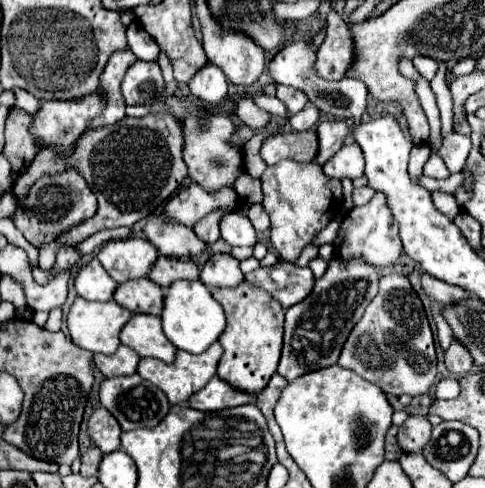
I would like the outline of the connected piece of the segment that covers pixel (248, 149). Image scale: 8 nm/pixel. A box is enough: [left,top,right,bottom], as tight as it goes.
[245,129,282,179]

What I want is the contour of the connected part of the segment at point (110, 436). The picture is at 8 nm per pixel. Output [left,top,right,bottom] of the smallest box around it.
[88,407,120,453]

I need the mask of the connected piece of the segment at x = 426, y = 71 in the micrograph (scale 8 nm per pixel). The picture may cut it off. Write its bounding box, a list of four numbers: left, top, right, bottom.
[414,55,438,81]

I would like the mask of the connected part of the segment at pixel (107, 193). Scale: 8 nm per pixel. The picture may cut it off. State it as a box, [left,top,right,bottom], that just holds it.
[12,113,188,271]

